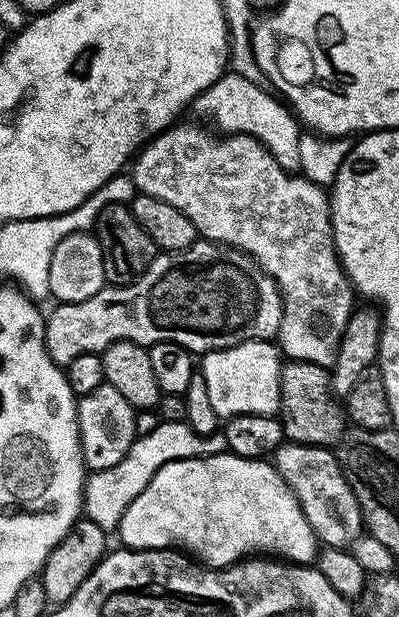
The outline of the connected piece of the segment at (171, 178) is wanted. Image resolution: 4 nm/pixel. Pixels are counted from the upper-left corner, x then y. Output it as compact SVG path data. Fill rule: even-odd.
M173 125L167 131L161 131L135 156L130 176L137 192L166 201L166 205L174 205L174 209L186 213L205 240L251 255L275 281L284 299L279 350L289 360L306 361L330 369L336 364L338 345L354 310L354 288L332 246L329 192L321 184L305 179L303 174L285 171L268 148L250 135L215 139L196 127L180 126Z

